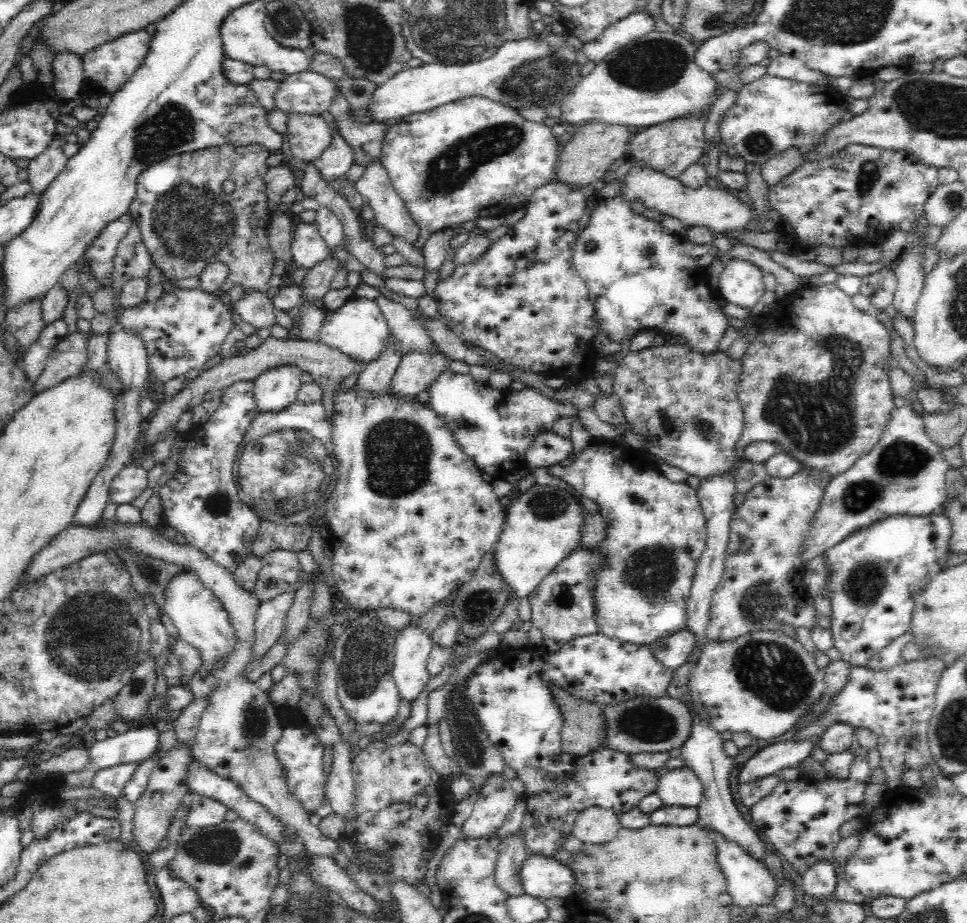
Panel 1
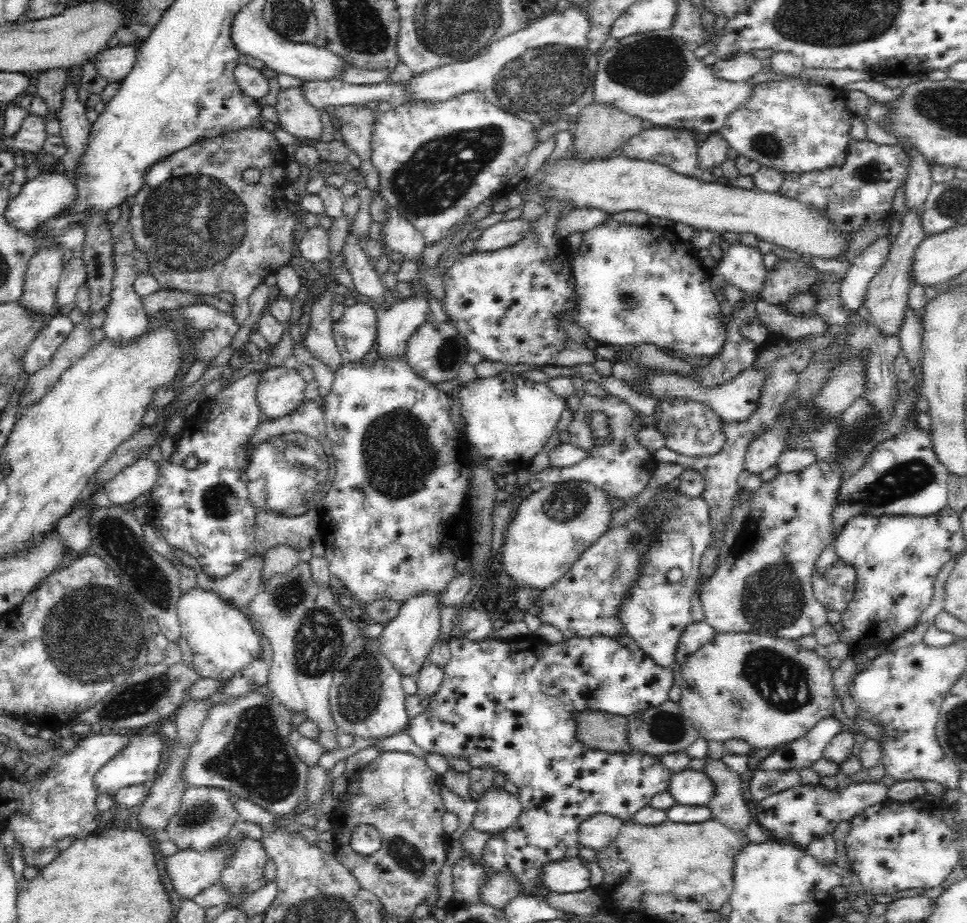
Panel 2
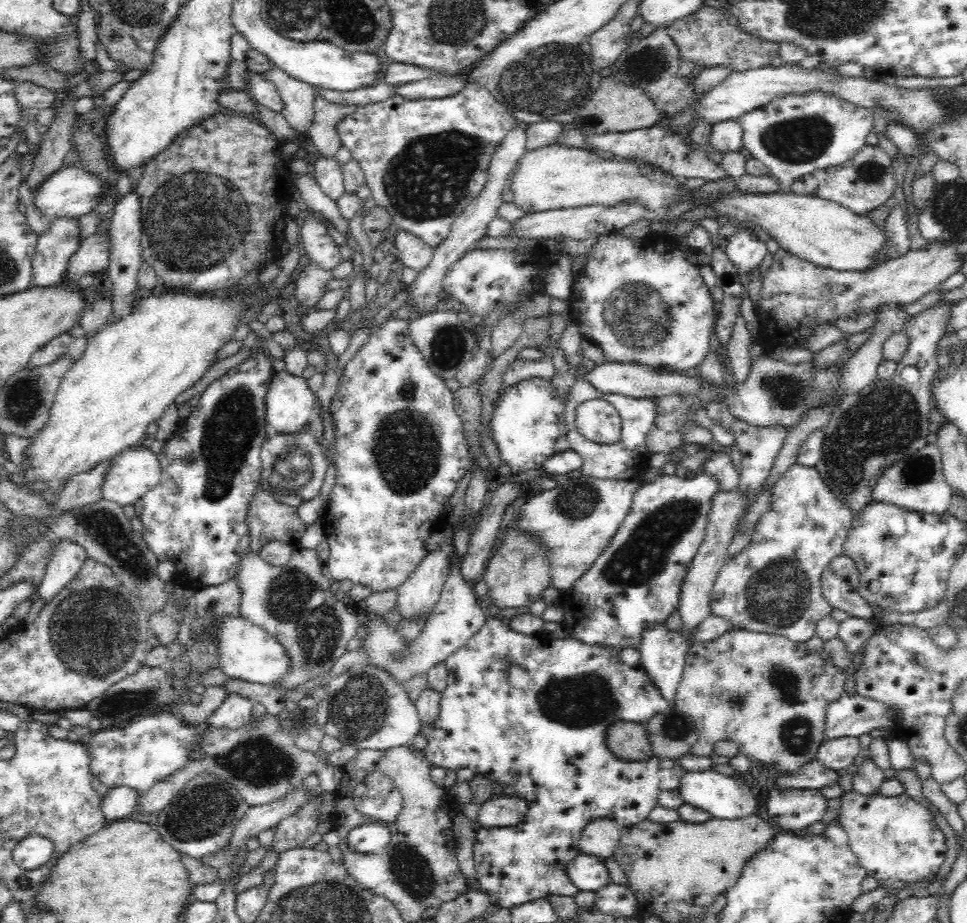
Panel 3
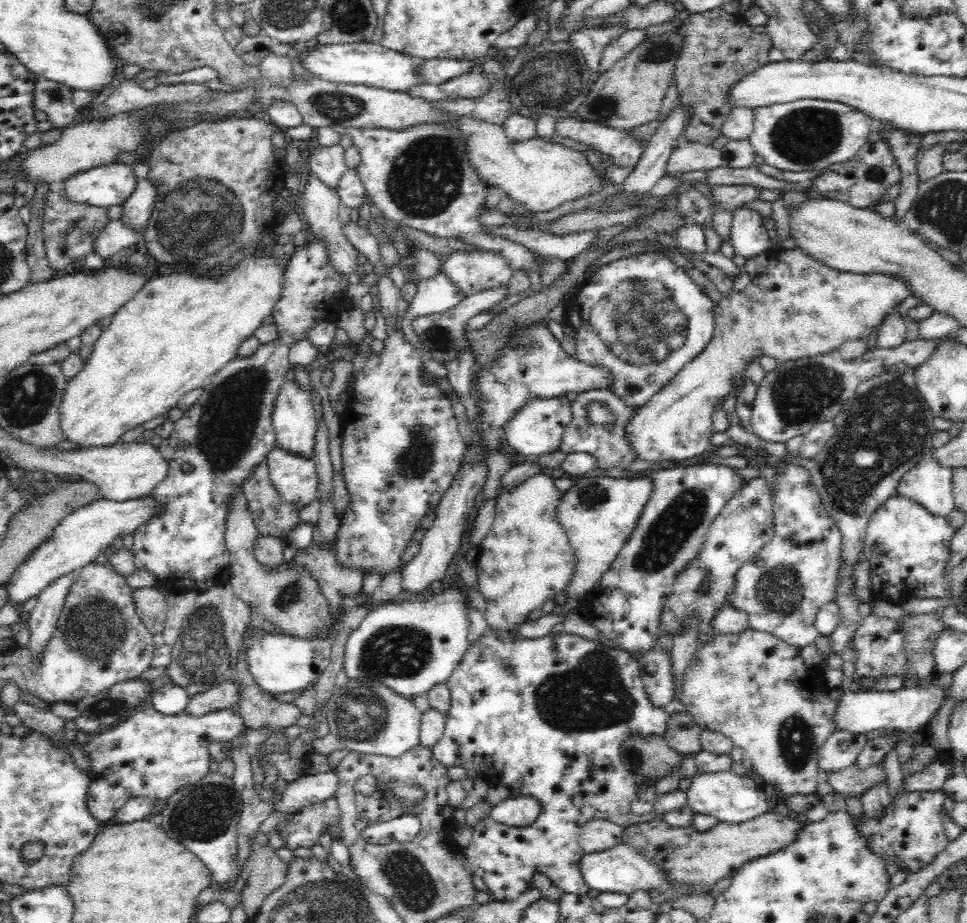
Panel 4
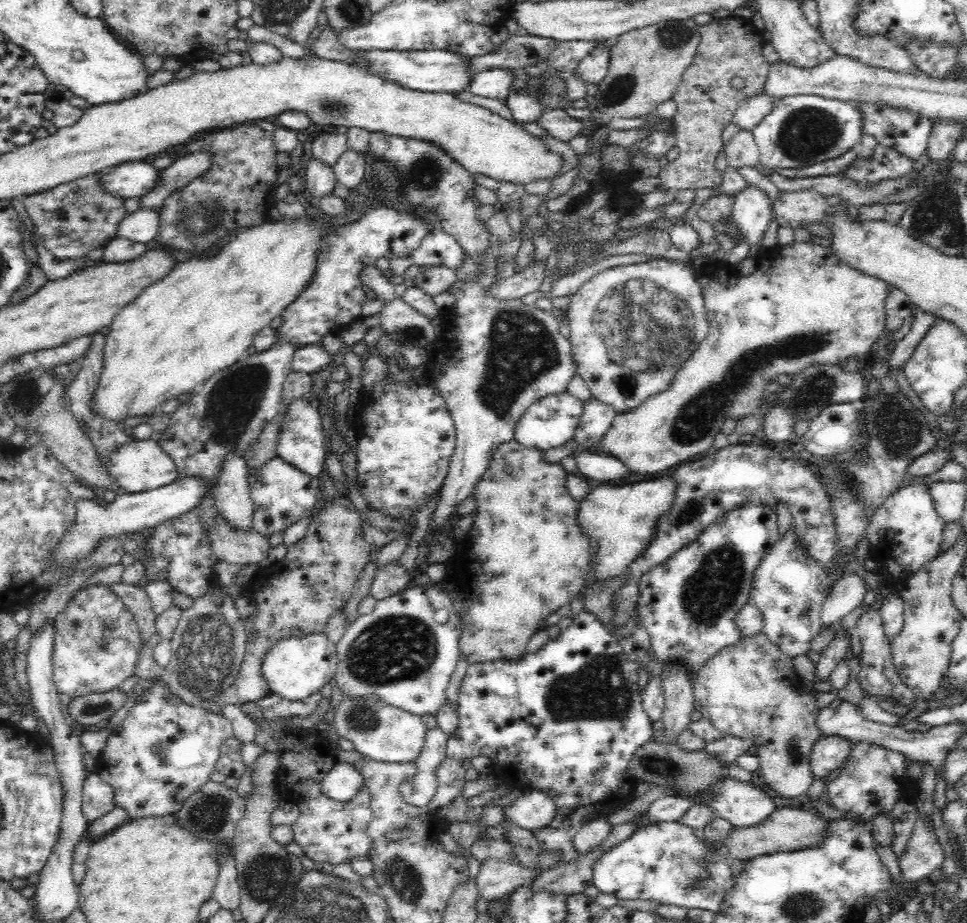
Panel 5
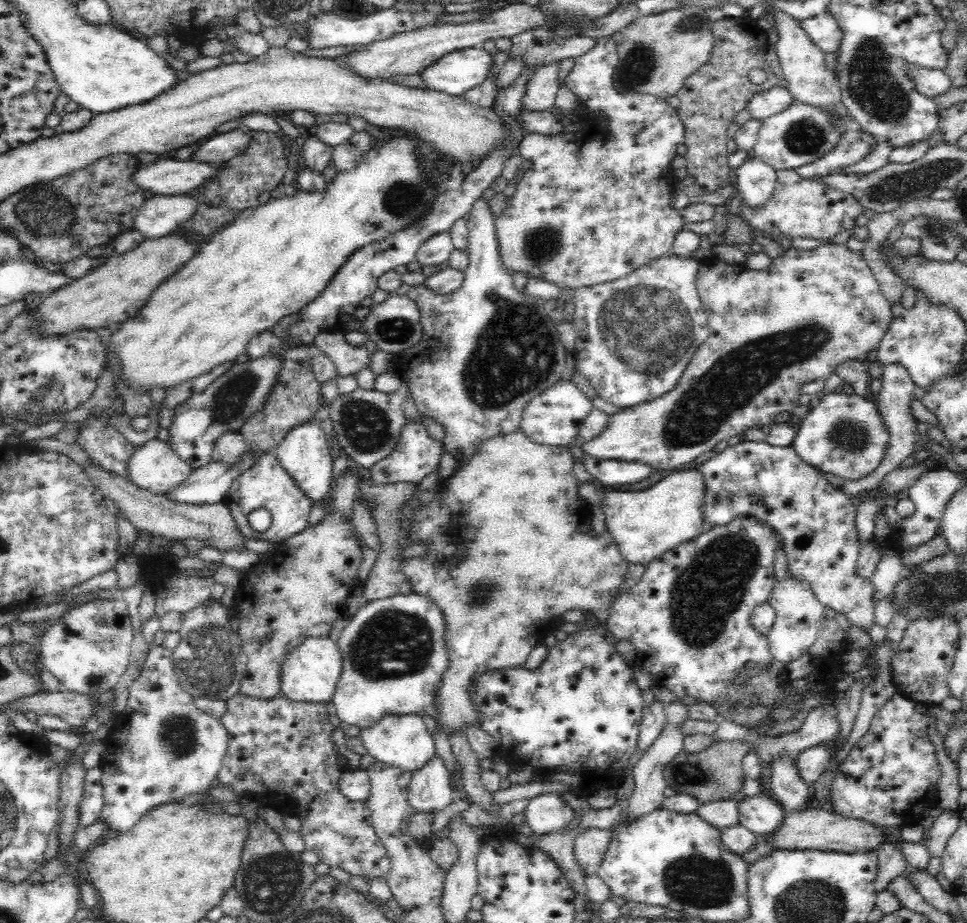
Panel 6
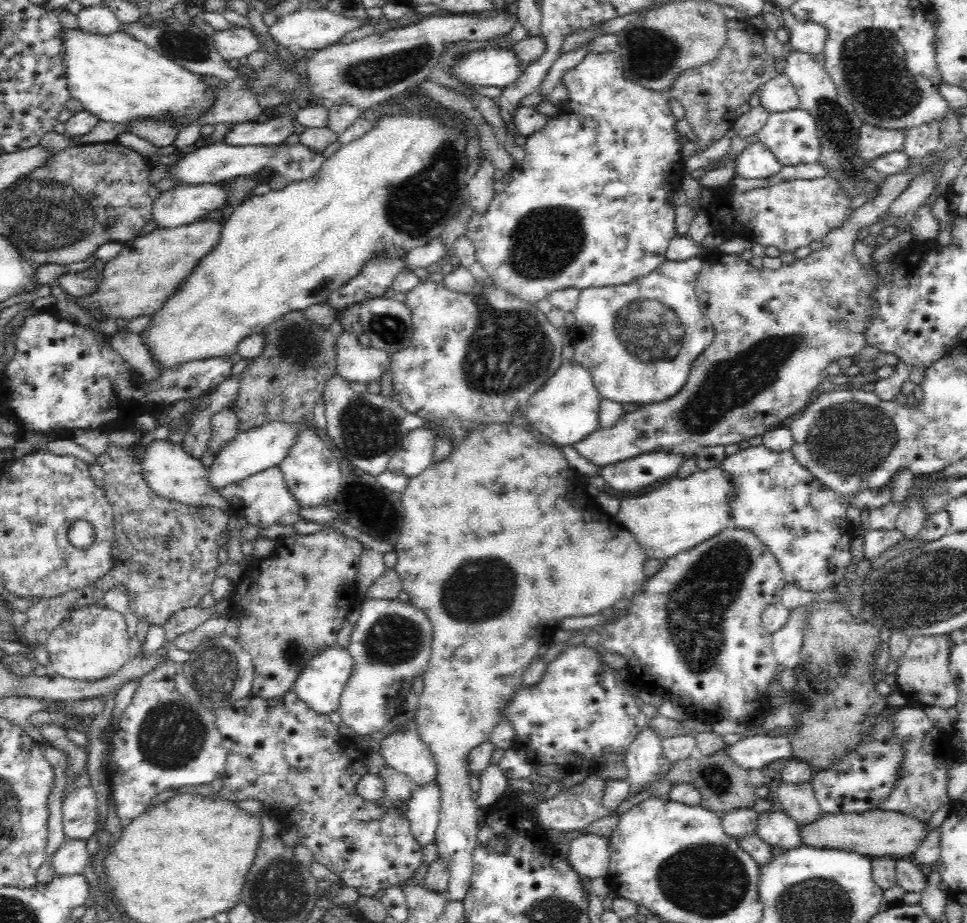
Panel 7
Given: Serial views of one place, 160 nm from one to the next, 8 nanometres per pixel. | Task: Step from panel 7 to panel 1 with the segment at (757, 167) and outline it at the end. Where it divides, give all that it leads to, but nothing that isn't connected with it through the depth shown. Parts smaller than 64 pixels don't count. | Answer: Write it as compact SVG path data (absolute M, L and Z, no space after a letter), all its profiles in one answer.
M732 259L725 263L725 270L717 282L716 293L726 303L751 308L765 293L762 276L763 273L756 265Z

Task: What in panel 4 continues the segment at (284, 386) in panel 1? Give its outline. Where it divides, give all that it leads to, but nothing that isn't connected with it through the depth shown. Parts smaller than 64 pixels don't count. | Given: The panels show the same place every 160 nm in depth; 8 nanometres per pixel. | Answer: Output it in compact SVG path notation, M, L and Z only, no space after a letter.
M295 379L292 381L286 380L282 384L281 390L278 391L278 396L274 401L271 421L276 433L276 445L278 447L291 452L291 454L302 455L307 459L311 458L314 448L314 436L317 434L316 412L309 391L298 384Z

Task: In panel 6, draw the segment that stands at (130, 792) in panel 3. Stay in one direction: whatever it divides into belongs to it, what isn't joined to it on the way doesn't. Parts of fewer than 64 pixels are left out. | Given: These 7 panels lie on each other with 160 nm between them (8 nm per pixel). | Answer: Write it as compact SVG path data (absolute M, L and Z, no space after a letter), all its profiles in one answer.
M99 767L86 773L82 802L79 805L79 823L82 827L90 826L102 814L105 800L101 776L102 770Z

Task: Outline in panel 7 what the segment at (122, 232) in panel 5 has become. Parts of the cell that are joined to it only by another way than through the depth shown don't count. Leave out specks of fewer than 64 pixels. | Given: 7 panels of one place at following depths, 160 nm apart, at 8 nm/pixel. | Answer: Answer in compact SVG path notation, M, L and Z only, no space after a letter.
M225 184L184 185L161 192L153 205L154 228L176 228L204 218L225 202Z

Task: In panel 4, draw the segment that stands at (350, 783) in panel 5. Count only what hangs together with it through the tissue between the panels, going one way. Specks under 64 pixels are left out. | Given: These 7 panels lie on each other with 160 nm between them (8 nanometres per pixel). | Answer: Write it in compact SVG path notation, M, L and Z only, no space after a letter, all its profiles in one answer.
M334 770L319 775L308 775L295 781L286 781L280 800L272 806L270 815L276 811L288 814L300 812L308 805L326 802L338 788Z

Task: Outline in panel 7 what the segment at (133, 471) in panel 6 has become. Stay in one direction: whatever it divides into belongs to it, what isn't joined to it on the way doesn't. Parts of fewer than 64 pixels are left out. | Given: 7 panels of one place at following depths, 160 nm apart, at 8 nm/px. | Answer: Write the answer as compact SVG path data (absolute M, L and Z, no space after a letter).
M154 439L144 446L139 465L142 467L142 476L150 489L162 498L190 505L191 507L216 507L227 515L233 514L226 499L220 496L209 485L209 469L202 465L197 458L190 456L179 443L172 443L166 439Z

